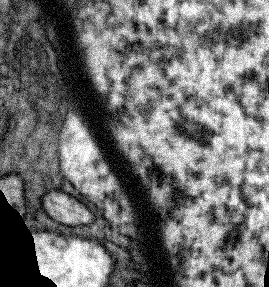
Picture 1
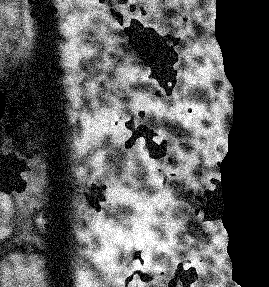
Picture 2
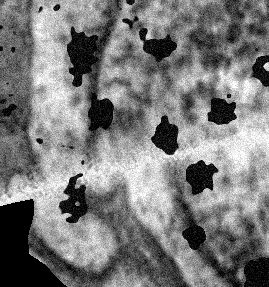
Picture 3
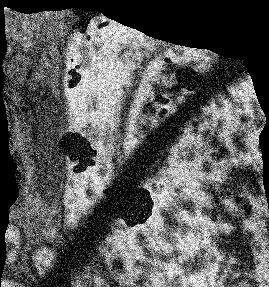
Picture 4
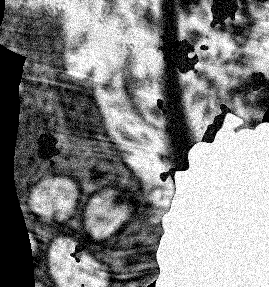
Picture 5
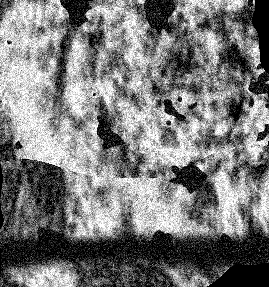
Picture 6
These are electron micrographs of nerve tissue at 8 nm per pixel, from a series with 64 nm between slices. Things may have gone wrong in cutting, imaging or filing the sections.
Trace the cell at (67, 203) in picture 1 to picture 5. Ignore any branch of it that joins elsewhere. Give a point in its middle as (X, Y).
(103, 214)

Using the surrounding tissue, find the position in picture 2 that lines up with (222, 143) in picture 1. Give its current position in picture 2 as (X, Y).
(190, 143)

